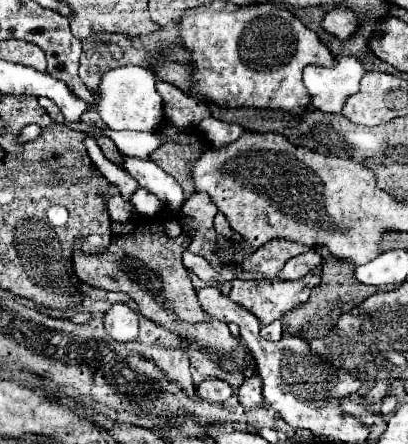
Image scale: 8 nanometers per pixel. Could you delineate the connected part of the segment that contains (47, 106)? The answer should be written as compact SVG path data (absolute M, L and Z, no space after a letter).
M43 97L43 99L39 99L39 105L49 113L49 117L51 117L53 121L57 121L57 123L63 123L63 121L65 121L63 113L59 111L59 107L57 107L51 99L45 99L45 97Z

